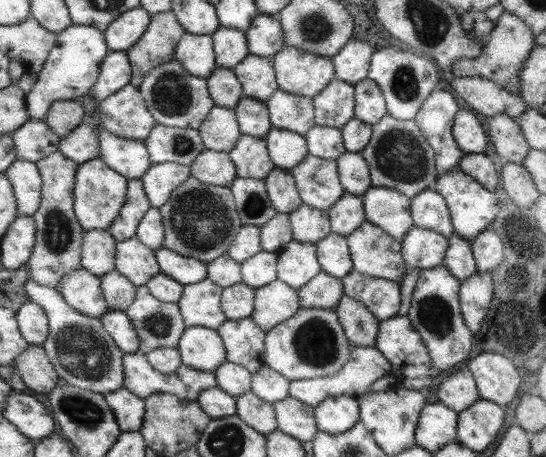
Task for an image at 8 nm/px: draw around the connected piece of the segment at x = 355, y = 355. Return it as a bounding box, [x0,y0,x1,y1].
[290,345,392,407]

